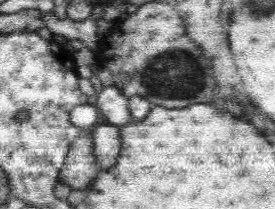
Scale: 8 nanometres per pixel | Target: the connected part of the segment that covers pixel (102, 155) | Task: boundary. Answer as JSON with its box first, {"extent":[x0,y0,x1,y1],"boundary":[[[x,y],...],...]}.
{"extent":[92,121,122,170],"boundary":[[[101,121],[92,130],[93,153],[100,170],[113,167],[118,160],[122,145],[120,128]]]}

